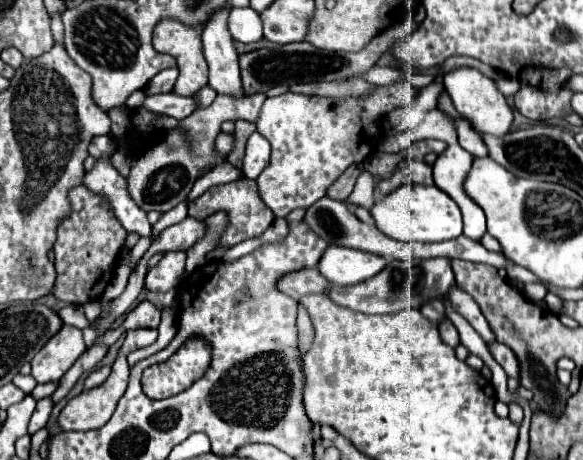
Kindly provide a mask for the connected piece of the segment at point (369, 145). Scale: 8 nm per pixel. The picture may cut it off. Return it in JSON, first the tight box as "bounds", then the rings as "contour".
{"bounds":[256,80,416,218],"contour":[[[408,80],[380,86],[356,102],[308,98],[292,92],[268,98],[256,122],[258,132],[272,144],[270,164],[256,180],[264,204],[280,218],[296,208],[314,204],[348,166],[360,164],[376,150],[380,118],[394,108],[410,106],[414,98],[416,90]]]}

